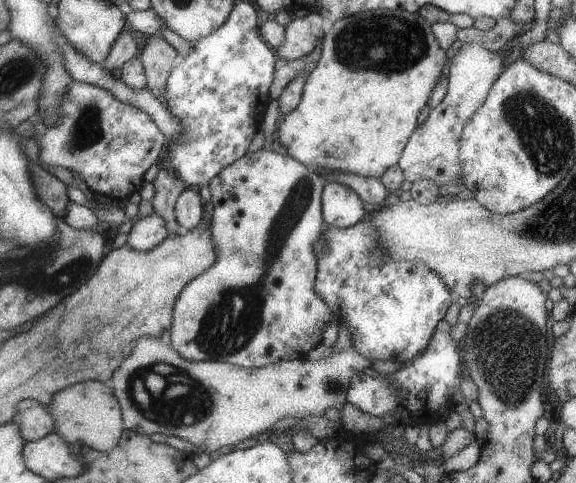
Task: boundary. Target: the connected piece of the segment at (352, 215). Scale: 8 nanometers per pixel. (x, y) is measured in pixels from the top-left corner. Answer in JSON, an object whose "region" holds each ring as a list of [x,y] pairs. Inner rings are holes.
{"region":[[[328,182],[321,191],[321,209],[324,222],[338,229],[355,225],[368,210],[350,187]]]}

